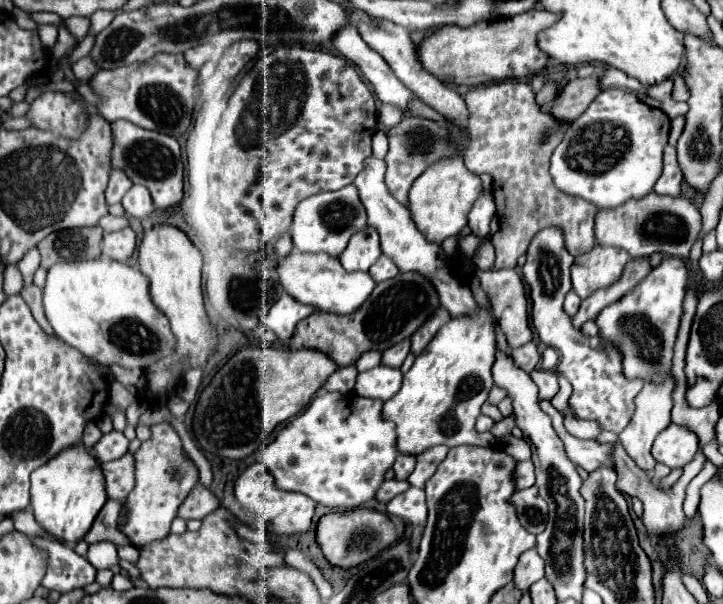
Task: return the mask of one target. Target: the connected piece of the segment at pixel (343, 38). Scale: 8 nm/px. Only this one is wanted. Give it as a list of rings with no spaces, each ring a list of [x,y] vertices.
[[[346,27],[340,33],[336,33],[334,45],[348,61],[358,65],[362,75],[370,81],[376,97],[384,105],[394,105],[402,111],[402,115],[410,115],[408,105],[416,99],[416,95],[400,79],[394,77],[388,63],[372,47],[364,43],[356,29]]]

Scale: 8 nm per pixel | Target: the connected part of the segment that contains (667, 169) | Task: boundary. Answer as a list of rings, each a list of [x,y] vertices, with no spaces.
[[[668,145],[664,149],[664,171],[654,185],[654,191],[658,195],[678,197],[680,195],[680,185],[682,185],[682,171],[680,171],[680,165],[676,161],[676,149],[672,145]]]

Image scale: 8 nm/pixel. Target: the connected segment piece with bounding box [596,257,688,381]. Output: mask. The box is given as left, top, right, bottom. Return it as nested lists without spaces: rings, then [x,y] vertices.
[[[668,257],[652,273],[636,285],[628,297],[608,305],[600,311],[596,323],[600,335],[622,349],[624,353],[624,375],[628,379],[640,377],[642,381],[660,381],[672,367],[672,349],[680,325],[682,301],[688,285],[688,269],[682,259]]]

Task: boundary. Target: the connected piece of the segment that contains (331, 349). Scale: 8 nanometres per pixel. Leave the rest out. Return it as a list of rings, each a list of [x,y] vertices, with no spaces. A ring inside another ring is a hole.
[[[398,273],[394,279],[378,283],[372,297],[352,315],[336,317],[332,313],[314,311],[296,325],[288,343],[292,349],[316,349],[326,353],[338,367],[352,365],[366,351],[384,351],[402,339],[408,339],[438,307],[436,289],[418,273]]]

